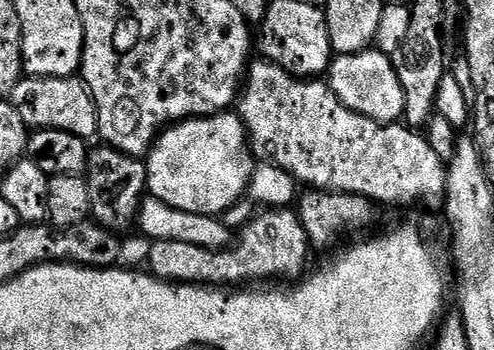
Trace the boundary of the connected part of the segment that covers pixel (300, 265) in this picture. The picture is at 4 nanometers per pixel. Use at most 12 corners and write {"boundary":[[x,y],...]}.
{"boundary":[[298,210],[262,211],[222,251],[154,241],[156,279],[231,289],[304,278]]}

